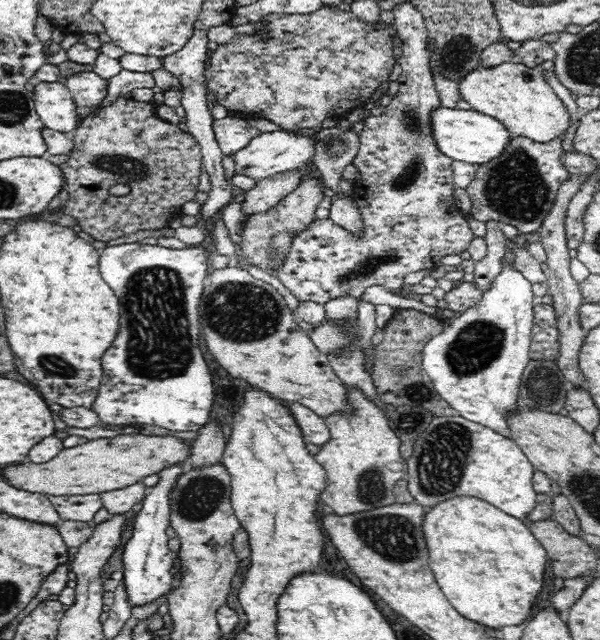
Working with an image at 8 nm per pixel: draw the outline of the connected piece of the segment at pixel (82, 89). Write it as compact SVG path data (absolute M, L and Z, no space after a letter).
M94 71L71 75L65 82L71 91L76 107L94 109L106 97L108 80L100 78Z

